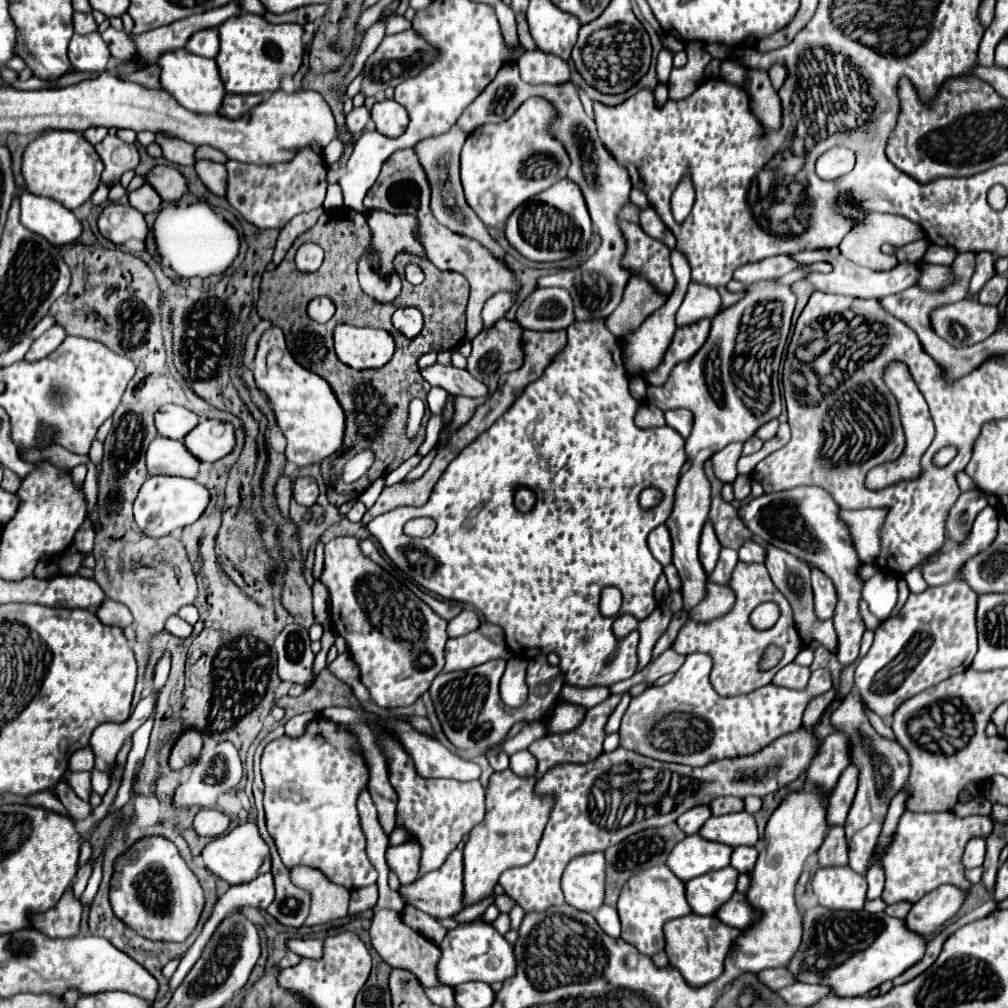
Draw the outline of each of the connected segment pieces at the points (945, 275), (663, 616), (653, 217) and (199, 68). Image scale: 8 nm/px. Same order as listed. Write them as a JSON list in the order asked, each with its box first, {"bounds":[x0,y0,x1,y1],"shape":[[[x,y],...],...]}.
[{"bounds":[920,264,952,290],"shape":[[[922,264],[922,278],[920,286],[924,290],[938,290],[942,284],[948,284],[952,280],[950,266],[936,266],[936,264]]]},{"bounds":[638,604,672,672],"shape":[[[660,604],[650,618],[642,620],[638,624],[638,632],[640,632],[640,644],[638,644],[638,672],[650,662],[652,656],[652,648],[656,644],[656,640],[664,634],[664,630],[668,628],[672,620],[672,610],[666,604]]]},{"bounds":[640,208,676,248],"shape":[[[646,208],[646,210],[640,212],[640,226],[642,226],[642,230],[644,230],[648,236],[662,240],[662,242],[668,244],[670,248],[676,246],[674,234],[670,234],[668,226],[658,218],[658,214],[654,212],[654,208]]]},{"bounds":[158,48,226,114],"shape":[[[182,48],[182,50],[174,50],[174,52],[164,52],[158,58],[158,66],[160,66],[160,86],[166,92],[170,92],[178,100],[178,104],[182,104],[184,108],[198,112],[198,114],[216,114],[218,112],[226,90],[224,90],[224,84],[220,80],[218,66],[214,60],[194,56],[192,52]]]}]

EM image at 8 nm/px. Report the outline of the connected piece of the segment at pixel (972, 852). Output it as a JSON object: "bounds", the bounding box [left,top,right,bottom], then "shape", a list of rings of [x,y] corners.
{"bounds":[964,838,986,868],"shape":[[[972,838],[966,844],[966,852],[964,852],[964,866],[966,868],[978,868],[984,864],[984,856],[986,856],[986,840],[984,838]]]}

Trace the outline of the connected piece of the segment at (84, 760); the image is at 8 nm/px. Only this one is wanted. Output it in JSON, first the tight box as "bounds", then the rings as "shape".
{"bounds":[68,746,94,772],"shape":[[[90,746],[74,752],[69,760],[68,769],[70,772],[82,772],[94,768],[94,752]]]}

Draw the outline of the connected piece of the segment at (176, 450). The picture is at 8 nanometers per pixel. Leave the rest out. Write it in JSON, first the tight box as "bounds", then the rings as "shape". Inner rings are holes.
{"bounds":[146,436,200,478],"shape":[[[156,436],[148,446],[146,466],[148,466],[148,474],[194,478],[198,474],[200,462],[186,450],[182,442]]]}

